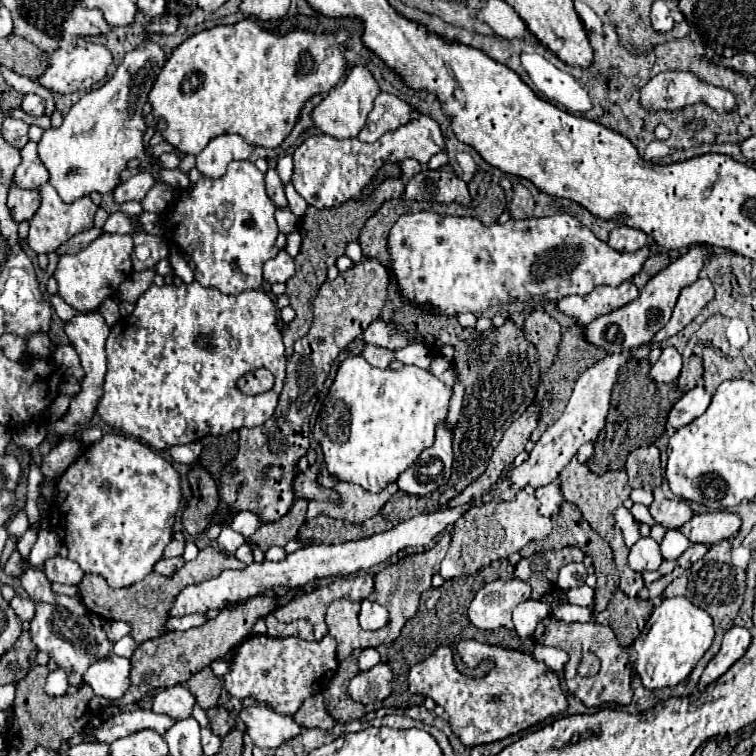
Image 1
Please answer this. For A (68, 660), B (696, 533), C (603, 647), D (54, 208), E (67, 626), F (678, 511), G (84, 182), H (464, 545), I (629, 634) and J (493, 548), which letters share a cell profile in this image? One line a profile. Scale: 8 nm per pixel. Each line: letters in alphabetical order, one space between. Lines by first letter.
A E
B
C
D
F
G
H J
I

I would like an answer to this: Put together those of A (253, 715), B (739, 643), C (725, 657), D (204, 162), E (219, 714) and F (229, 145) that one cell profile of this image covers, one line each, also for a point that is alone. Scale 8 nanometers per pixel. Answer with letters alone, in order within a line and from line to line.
A
B C
D F
E

